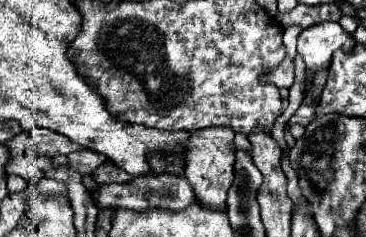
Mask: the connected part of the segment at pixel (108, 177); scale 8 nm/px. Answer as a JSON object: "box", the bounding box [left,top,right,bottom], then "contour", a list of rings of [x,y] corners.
{"box":[92,161,132,185],"contour":[[[106,161],[104,165],[100,165],[100,167],[92,173],[92,177],[94,177],[100,185],[104,185],[104,183],[128,183],[128,181],[132,181],[132,175],[128,175],[126,171],[122,171],[118,165],[114,167],[112,161]]]}

